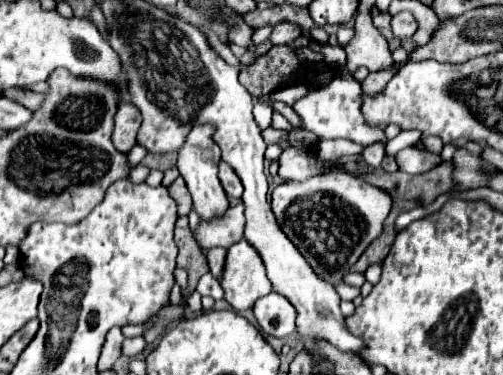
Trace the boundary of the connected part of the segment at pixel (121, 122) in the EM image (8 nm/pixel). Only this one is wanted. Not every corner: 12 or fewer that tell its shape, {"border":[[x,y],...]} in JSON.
{"border":[[120,103],[114,145],[128,153],[142,125],[140,109],[134,103]]}

